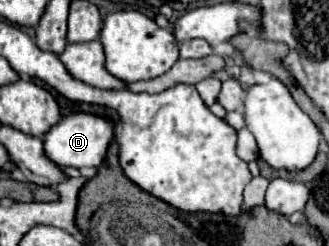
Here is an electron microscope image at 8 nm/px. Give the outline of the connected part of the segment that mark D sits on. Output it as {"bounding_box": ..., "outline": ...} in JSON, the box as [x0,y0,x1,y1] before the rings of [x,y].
{"bounding_box":[44,112,114,179],"outline":[[[78,112],[64,115],[62,120],[44,136],[44,152],[58,166],[80,168],[80,176],[90,179],[96,175],[97,168],[82,168],[82,166],[100,166],[106,158],[106,152],[108,152],[112,138],[114,138],[114,122],[110,118]]]}

